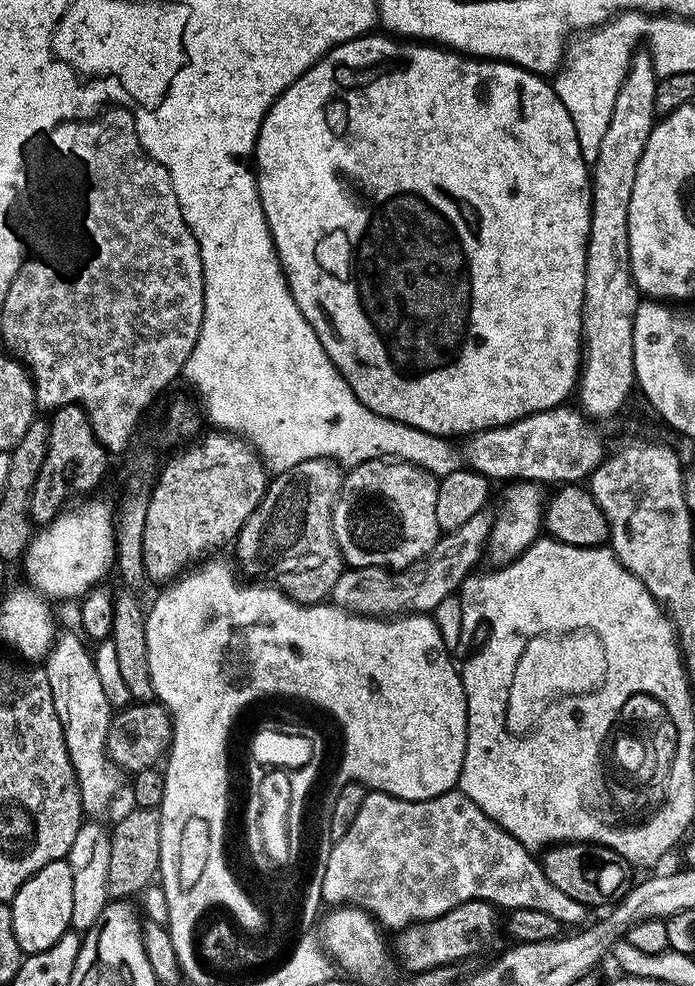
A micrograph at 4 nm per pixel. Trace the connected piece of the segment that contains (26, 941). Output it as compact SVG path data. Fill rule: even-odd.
M67 859L55 860L42 870L35 872L28 881L20 887L18 894L10 902L12 921L14 922L14 938L18 938L18 946L25 954L41 952L62 934L69 931L71 911L73 909L73 879Z

